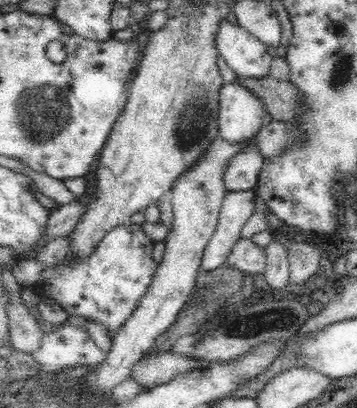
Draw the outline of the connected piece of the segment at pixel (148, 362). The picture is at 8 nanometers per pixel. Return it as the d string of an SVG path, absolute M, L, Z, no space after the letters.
M173 351L158 352L153 356L145 355L137 361L129 377L142 383L148 390L156 385L168 383L181 373L209 368L210 363L210 361L195 359L191 355L175 355Z

